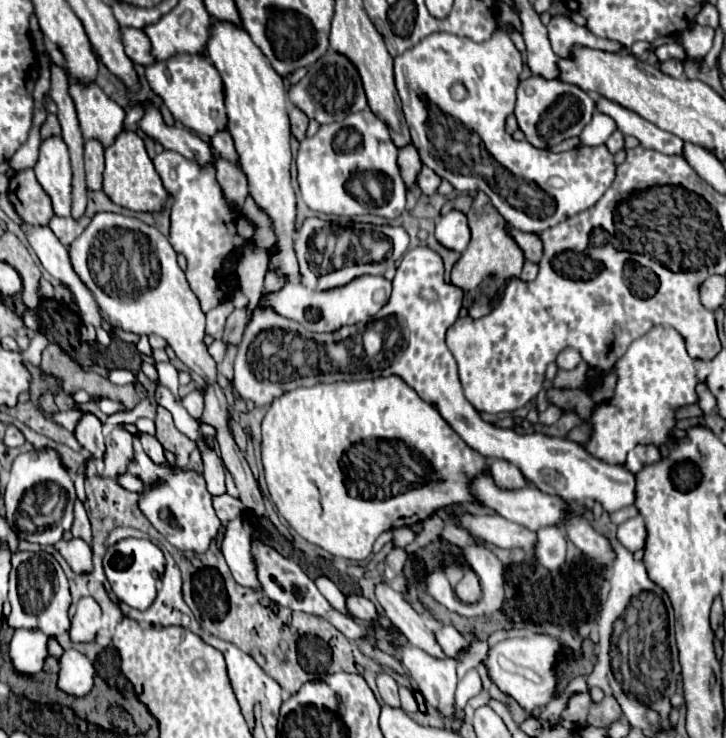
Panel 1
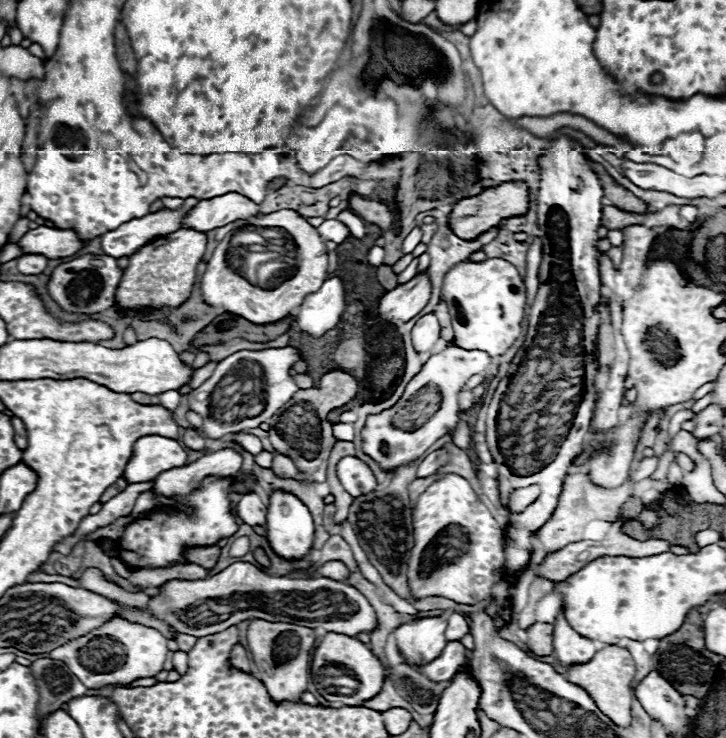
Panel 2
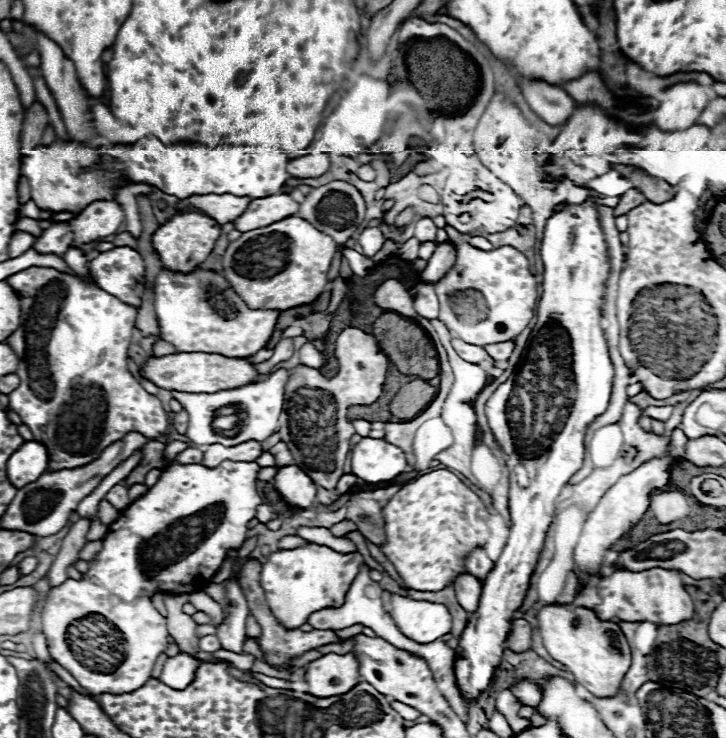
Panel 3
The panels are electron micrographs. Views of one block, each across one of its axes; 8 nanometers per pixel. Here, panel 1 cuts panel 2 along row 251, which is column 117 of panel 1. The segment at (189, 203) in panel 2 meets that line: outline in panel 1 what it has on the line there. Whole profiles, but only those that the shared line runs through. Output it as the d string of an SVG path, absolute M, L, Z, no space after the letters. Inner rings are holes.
M70 80L70 96L74 98L84 138L94 138L104 148L110 148L116 136L124 130L124 108L108 98L96 84L80 86Z

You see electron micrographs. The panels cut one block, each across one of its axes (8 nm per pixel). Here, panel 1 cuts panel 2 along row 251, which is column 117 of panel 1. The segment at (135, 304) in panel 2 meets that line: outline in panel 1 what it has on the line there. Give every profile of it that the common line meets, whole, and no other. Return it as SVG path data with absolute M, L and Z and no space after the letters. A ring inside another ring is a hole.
M124 130L116 138L116 142L106 150L104 192L114 204L134 212L160 212L164 202L168 200L168 190L164 188L150 156L146 154L144 142L136 132Z

